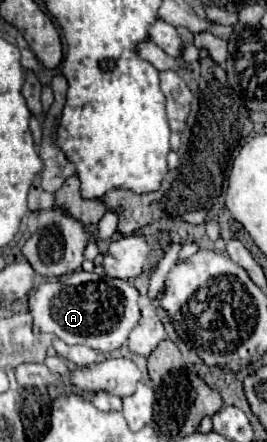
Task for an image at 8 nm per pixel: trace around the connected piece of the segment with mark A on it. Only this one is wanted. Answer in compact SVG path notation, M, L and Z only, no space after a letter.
M82 269L72 275L44 281L30 295L30 313L34 315L34 331L46 331L68 345L86 345L96 351L116 351L126 345L130 331L140 321L138 289L130 281L108 275L86 273Z

